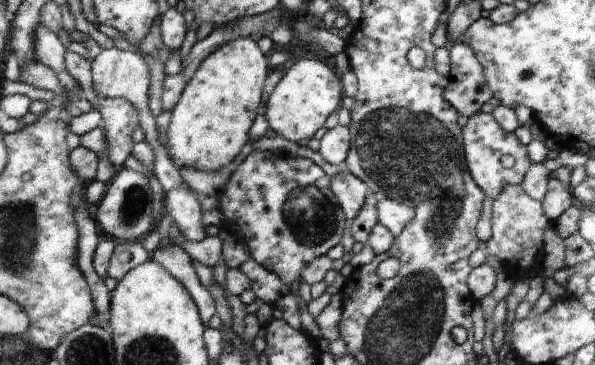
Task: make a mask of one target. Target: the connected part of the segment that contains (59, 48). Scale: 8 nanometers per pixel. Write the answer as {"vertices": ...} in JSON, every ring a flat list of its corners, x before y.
{"vertices":[[43,24,37,33,37,56,42,63,51,67,51,70,55,72,68,71,67,63,65,63,68,55,67,47,59,36]]}

